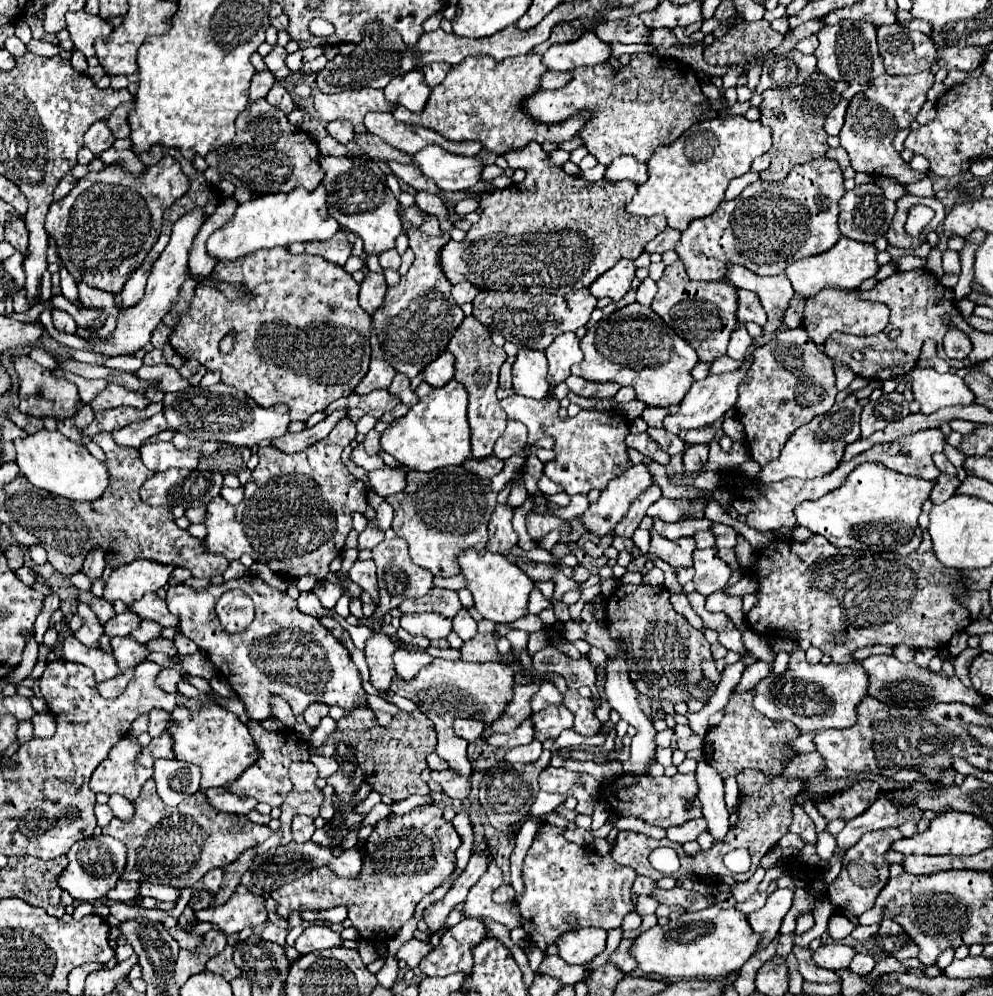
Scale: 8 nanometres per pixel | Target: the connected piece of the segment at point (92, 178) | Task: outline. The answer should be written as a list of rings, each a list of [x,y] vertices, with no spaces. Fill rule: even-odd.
[[[163,156],[159,164],[149,166],[147,172],[139,178],[133,178],[119,164],[109,164],[101,172],[89,172],[87,178],[79,180],[79,184],[63,200],[53,202],[47,214],[45,228],[49,236],[55,238],[57,252],[75,280],[81,280],[91,288],[119,294],[125,282],[131,278],[133,270],[141,266],[141,262],[157,242],[161,234],[163,212],[187,190],[189,190],[189,178],[181,172],[179,162],[171,156]]]

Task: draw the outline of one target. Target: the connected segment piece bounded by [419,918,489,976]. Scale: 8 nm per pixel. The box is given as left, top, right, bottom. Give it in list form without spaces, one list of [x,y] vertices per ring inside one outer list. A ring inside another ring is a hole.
[[[465,918],[443,934],[439,946],[421,960],[419,970],[423,976],[447,976],[455,972],[469,976],[473,968],[473,948],[487,936],[489,930],[483,920]]]

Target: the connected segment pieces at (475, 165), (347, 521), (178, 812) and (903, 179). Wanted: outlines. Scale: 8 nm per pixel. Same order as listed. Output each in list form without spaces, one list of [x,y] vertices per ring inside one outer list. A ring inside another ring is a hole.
[[[427,146],[413,154],[413,164],[445,192],[469,190],[481,180],[483,172],[483,164],[475,156],[449,154],[441,146]]]
[[[343,418],[337,422],[337,426],[331,430],[327,438],[321,442],[315,442],[303,452],[297,454],[281,454],[277,448],[259,448],[259,466],[253,470],[251,480],[245,484],[245,498],[231,506],[221,496],[213,498],[207,504],[207,538],[205,546],[211,554],[223,554],[227,560],[239,560],[241,554],[249,554],[255,562],[269,564],[275,562],[275,574],[283,578],[295,578],[299,580],[305,574],[315,576],[317,580],[329,580],[329,582],[343,582],[343,592],[349,596],[349,600],[355,600],[361,596],[363,588],[353,584],[349,576],[335,576],[329,570],[329,564],[333,558],[337,558],[343,550],[345,538],[353,528],[353,514],[363,514],[367,508],[367,488],[365,484],[355,478],[343,464],[341,454],[345,446],[349,446],[355,440],[355,424],[351,418]]]
[[[153,780],[145,782],[139,798],[133,804],[137,814],[133,816],[133,820],[123,822],[119,818],[113,818],[103,828],[103,834],[121,840],[129,848],[127,866],[121,880],[135,880],[135,882],[149,880],[151,884],[167,884],[183,890],[199,882],[209,870],[225,868],[227,864],[235,862],[239,854],[259,846],[273,834],[269,826],[253,824],[245,816],[233,816],[213,810],[213,806],[209,806],[207,798],[201,794],[189,796],[179,806],[169,808],[157,796]]]
[[[921,72],[915,76],[879,76],[873,80],[873,86],[865,92],[859,92],[845,114],[845,124],[839,132],[841,148],[847,150],[851,168],[855,172],[865,172],[871,176],[893,178],[899,184],[911,184],[925,178],[923,172],[915,172],[901,154],[893,148],[893,138],[901,128],[909,128],[921,106],[927,102],[927,90],[933,86],[935,74]]]

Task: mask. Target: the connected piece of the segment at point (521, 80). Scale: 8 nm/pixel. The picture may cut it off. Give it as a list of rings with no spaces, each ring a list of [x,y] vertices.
[[[523,54],[505,58],[503,62],[495,62],[489,56],[475,56],[465,58],[461,64],[453,66],[447,78],[435,86],[429,94],[427,106],[423,112],[409,112],[401,106],[393,112],[399,122],[405,124],[421,124],[431,128],[453,142],[463,140],[477,140],[487,150],[495,154],[505,154],[513,148],[521,148],[527,142],[563,142],[571,140],[589,114],[577,114],[577,118],[567,118],[565,122],[557,122],[555,126],[545,126],[543,122],[533,122],[525,110],[521,110],[521,100],[529,98],[541,88],[541,76],[547,68],[541,62],[541,54]]]

